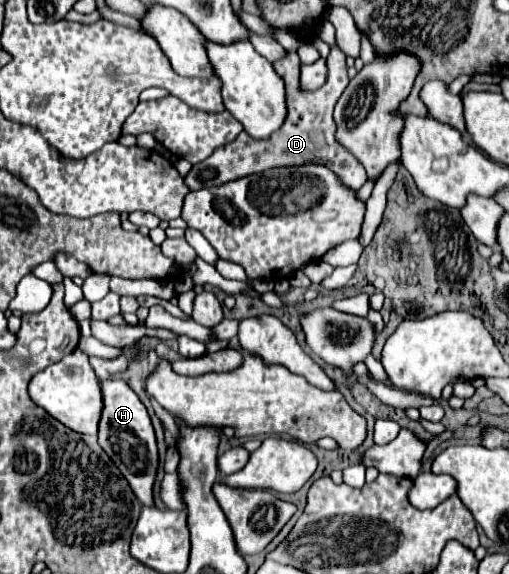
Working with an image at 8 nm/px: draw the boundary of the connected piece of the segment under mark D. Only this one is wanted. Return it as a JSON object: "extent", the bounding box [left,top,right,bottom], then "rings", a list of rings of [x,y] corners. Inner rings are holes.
{"extent":[185,21,367,191],"rings":[[[329,21],[319,23],[315,27],[315,34],[331,46],[331,53],[327,57],[329,77],[327,77],[325,85],[313,93],[305,93],[299,89],[299,57],[297,57],[297,53],[273,63],[273,69],[285,81],[285,93],[287,93],[287,109],[289,111],[287,111],[283,125],[269,139],[257,141],[257,139],[245,135],[245,131],[243,131],[233,143],[217,147],[209,159],[193,165],[193,169],[185,177],[185,181],[189,183],[191,189],[223,185],[223,183],[229,183],[229,181],[235,181],[235,179],[241,179],[241,177],[247,177],[253,173],[263,173],[267,169],[299,167],[299,165],[311,165],[311,163],[333,165],[333,173],[337,175],[337,179],[353,191],[357,191],[367,181],[365,169],[361,167],[361,163],[357,163],[357,159],[353,159],[353,155],[349,155],[343,147],[337,147],[337,141],[335,141],[337,125],[333,121],[333,107],[349,83],[345,55],[335,47],[335,27]]]}

